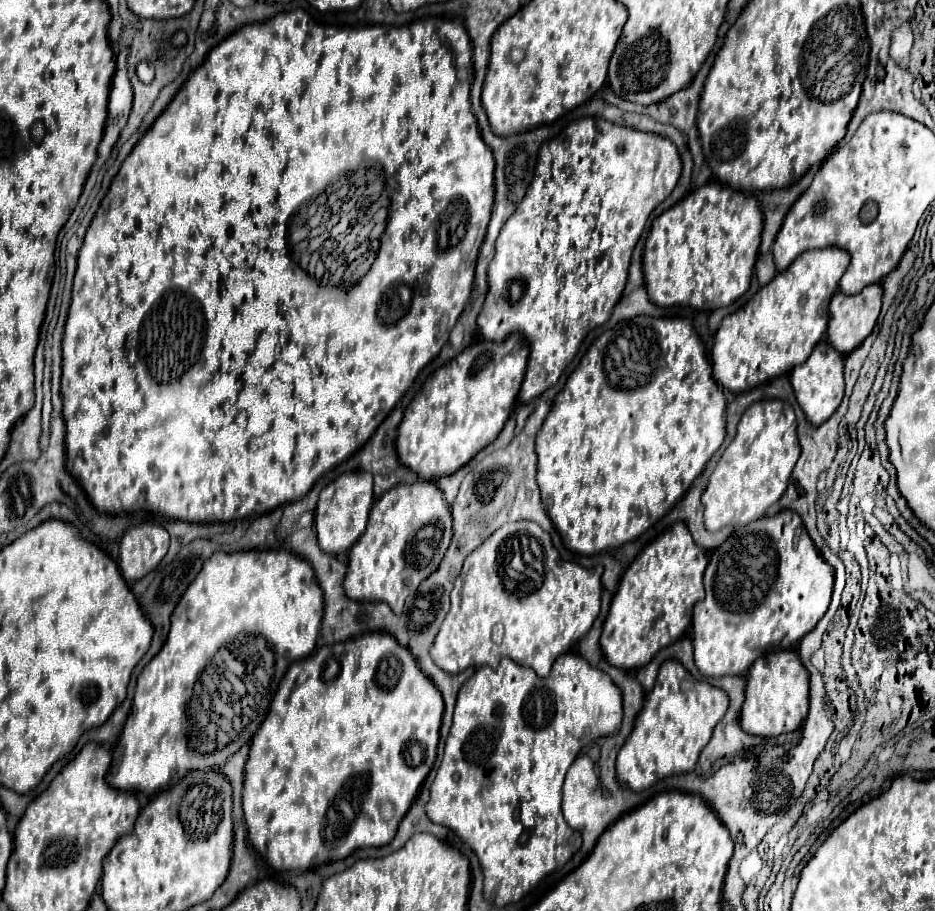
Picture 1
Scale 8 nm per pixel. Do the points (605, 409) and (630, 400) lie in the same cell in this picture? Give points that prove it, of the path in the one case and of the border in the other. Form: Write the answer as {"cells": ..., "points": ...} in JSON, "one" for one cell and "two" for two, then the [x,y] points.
{"cells":"one","points":[[615,397]]}

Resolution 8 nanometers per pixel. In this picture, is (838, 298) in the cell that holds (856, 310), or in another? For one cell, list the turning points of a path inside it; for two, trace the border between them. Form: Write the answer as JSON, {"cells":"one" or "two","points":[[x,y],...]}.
{"cells":"one","points":[[852,308],[843,310],[836,308]]}

